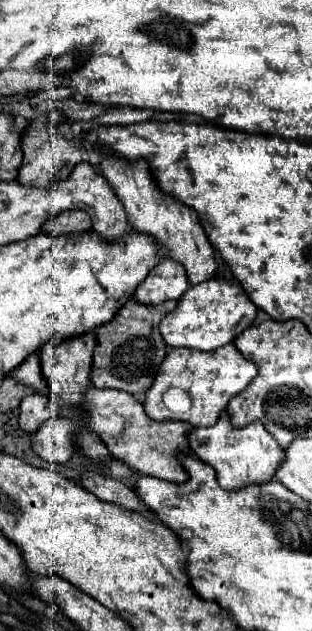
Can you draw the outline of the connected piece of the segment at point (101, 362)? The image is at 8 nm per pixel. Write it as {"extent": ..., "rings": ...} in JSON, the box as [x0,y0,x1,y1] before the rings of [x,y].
{"extent":[93,298,173,394],"rings":[[[129,298],[123,308],[113,316],[111,322],[95,330],[97,346],[93,354],[93,384],[95,388],[113,388],[129,394],[143,394],[153,382],[153,376],[159,370],[159,364],[167,356],[167,346],[159,334],[161,318],[173,310],[173,302],[163,302],[157,306],[139,304],[135,298]]]}

